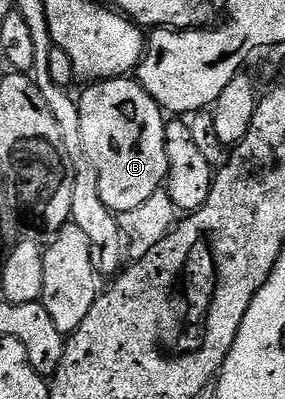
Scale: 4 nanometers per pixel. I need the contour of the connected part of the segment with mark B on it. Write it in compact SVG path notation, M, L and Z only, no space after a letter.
M131 77L105 78L103 82L93 82L84 95L79 95L80 127L82 140L88 153L88 159L96 170L98 188L102 200L108 209L117 215L130 212L145 204L156 189L165 185L168 176L168 162L164 129L165 111L142 89L140 83Z

